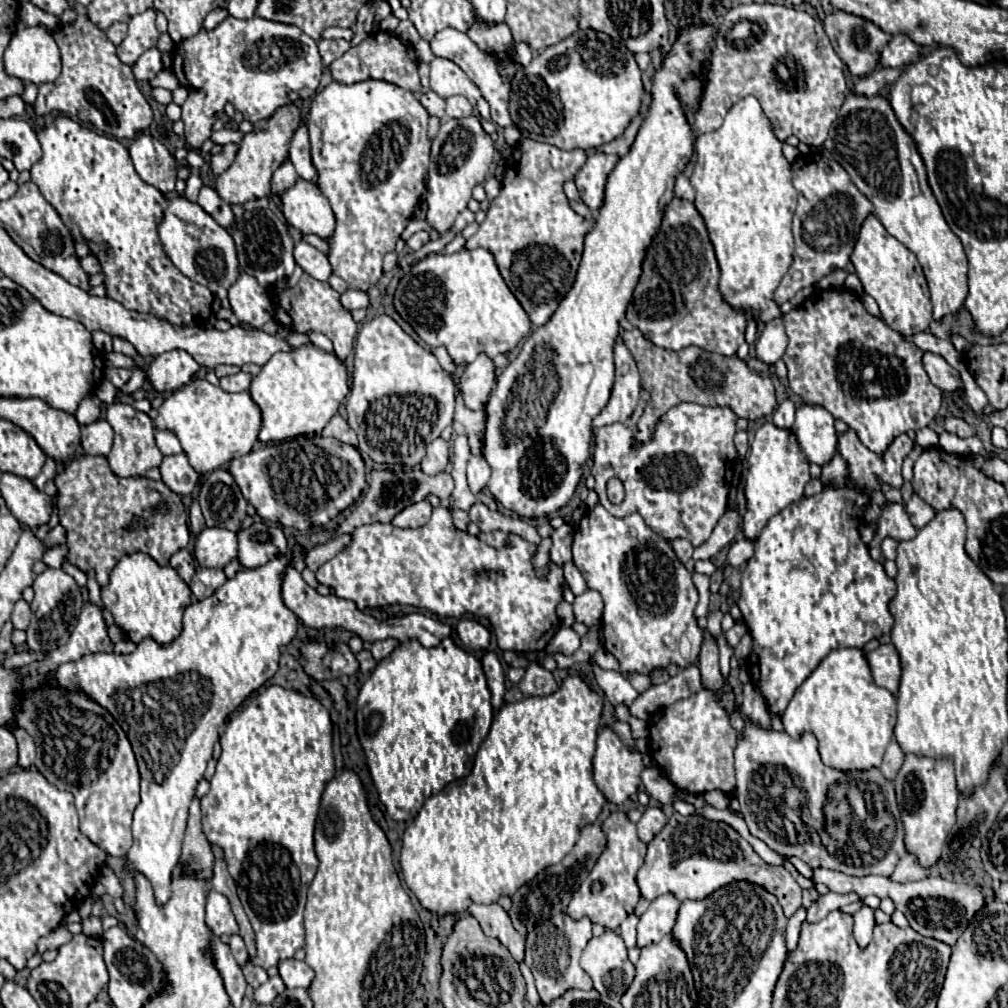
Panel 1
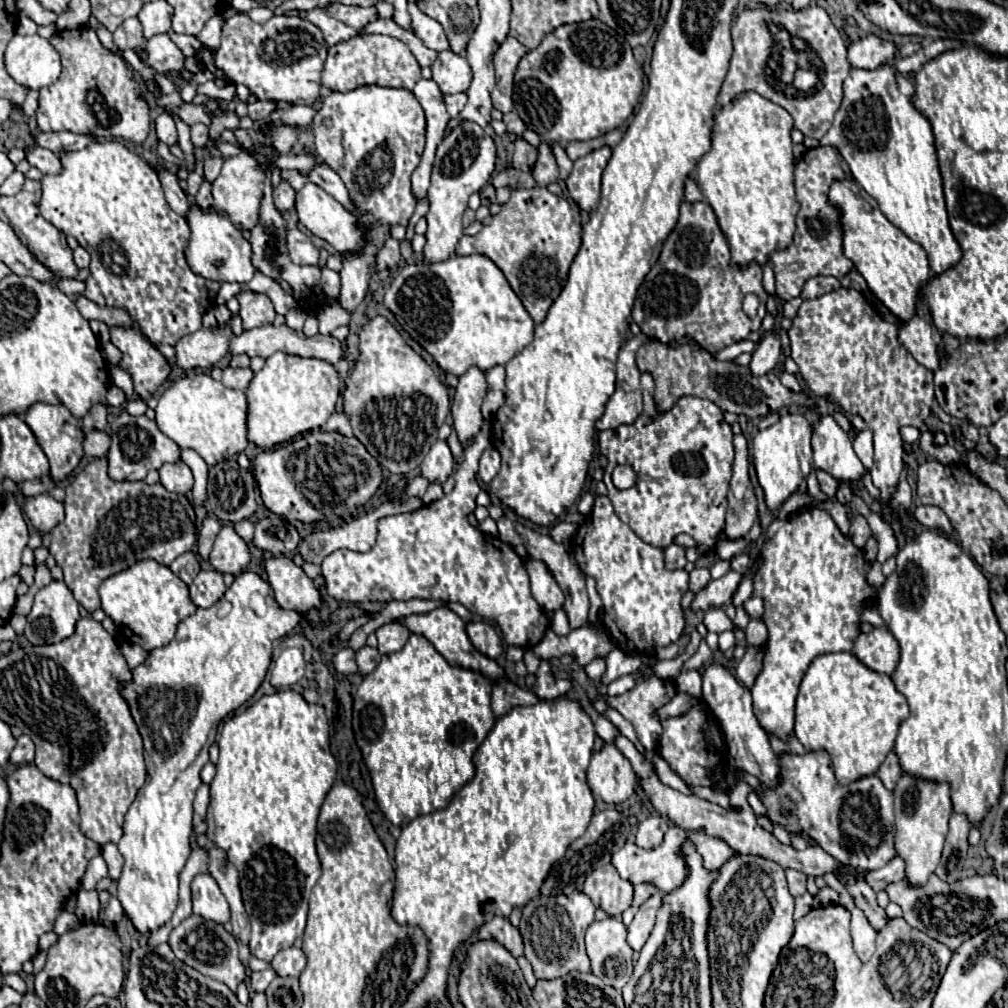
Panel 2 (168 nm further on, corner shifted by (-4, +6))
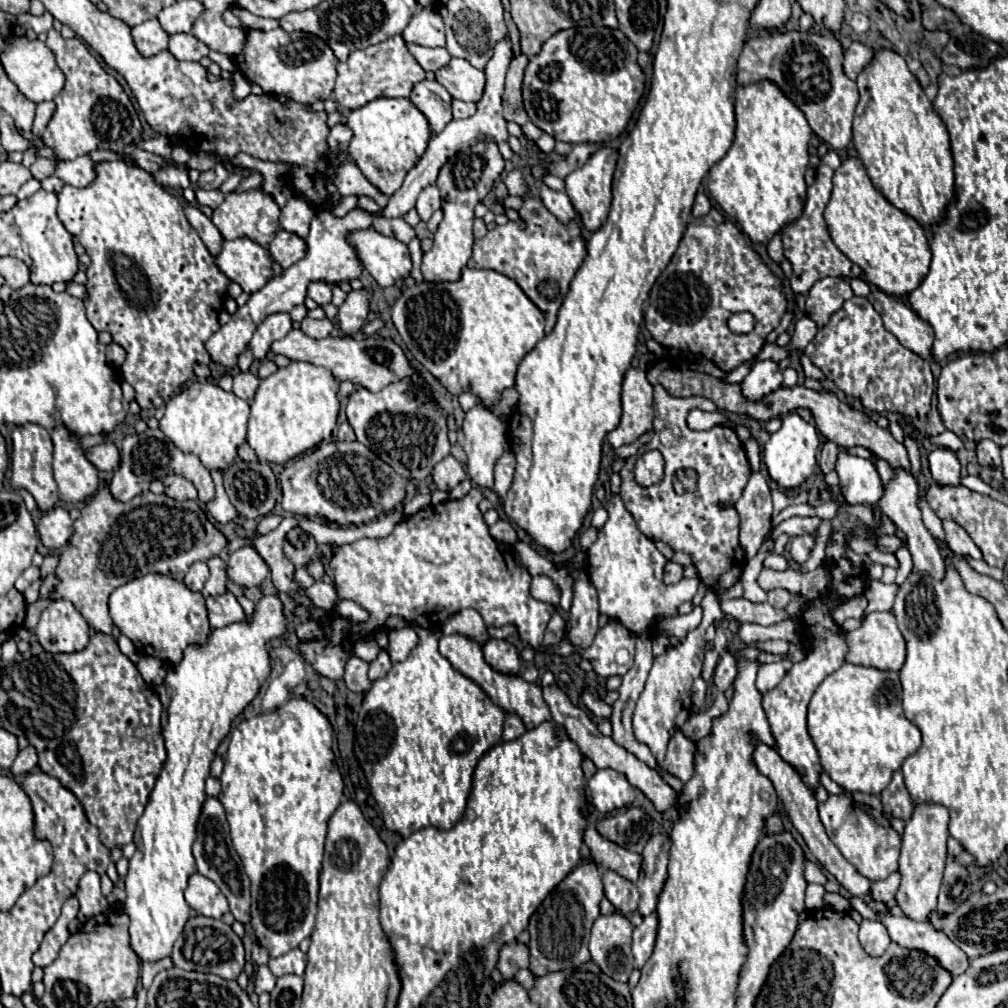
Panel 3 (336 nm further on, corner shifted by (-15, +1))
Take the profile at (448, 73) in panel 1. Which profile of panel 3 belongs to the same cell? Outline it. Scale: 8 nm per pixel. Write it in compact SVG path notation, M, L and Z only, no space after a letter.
M452 58L448 66L440 68L436 72L436 80L456 100L478 102L484 92L484 72L462 58Z

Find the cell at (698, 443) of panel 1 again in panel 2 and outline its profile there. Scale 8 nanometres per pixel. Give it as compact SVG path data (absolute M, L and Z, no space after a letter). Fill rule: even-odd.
M649 373L641 375L641 391L645 397L645 409L641 417L633 425L621 425L617 429L607 429L599 433L599 449L607 457L608 464L604 469L603 482L607 485L615 513L623 523L627 523L637 537L653 547L671 545L673 537L679 533L687 533L695 539L695 549L699 555L707 555L715 551L715 543L725 527L725 497L729 489L731 465L733 465L733 431L729 423L723 421L723 411L709 399L701 397L681 397L673 409L665 413L657 413L653 401L653 377ZM615 465L633 465L639 475L633 491L619 491L612 483L612 472Z

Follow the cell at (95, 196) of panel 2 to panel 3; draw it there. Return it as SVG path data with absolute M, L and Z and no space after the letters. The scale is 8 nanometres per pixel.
M124 160L96 162L94 172L96 176L86 188L64 186L58 192L58 218L92 258L86 270L88 300L84 302L90 324L98 332L110 332L114 342L126 350L122 376L134 386L138 406L142 410L156 410L194 378L194 362L210 364L204 340L220 328L218 312L222 310L230 280L216 270L214 256L188 224L178 198L162 188L152 174Z

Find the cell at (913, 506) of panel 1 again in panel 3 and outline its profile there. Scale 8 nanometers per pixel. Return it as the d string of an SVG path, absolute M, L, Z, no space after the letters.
M944 520L942 526L944 526L944 534L946 534L946 544L948 544L948 548L952 552L968 554L968 556L972 556L976 560L982 558L978 546L972 542L972 538L968 536L968 532L962 526L958 526L954 520Z

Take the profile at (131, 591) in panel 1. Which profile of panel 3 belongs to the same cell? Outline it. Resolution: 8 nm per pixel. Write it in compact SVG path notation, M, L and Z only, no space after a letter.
M150 572L116 588L110 594L110 616L120 632L132 640L138 654L160 658L166 664L178 664L184 646L204 642L210 630L204 596L160 572Z

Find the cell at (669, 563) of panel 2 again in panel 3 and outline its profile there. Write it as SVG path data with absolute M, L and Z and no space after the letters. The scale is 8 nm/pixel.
M668 562L666 568L664 568L664 582L668 584L674 584L674 582L680 582L684 578L684 566L676 564L676 562Z

